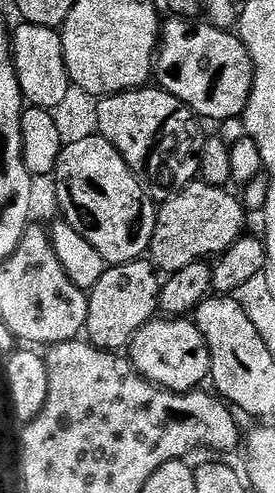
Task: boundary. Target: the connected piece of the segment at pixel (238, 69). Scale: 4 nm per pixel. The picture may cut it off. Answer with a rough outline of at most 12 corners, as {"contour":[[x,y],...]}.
{"contour":[[161,26],[154,81],[200,119],[240,117],[255,65],[238,33]]}

